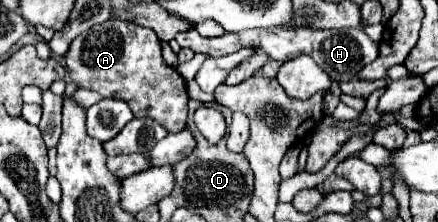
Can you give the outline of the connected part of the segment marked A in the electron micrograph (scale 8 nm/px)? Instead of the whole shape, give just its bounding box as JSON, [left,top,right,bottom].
[64,17,189,131]

